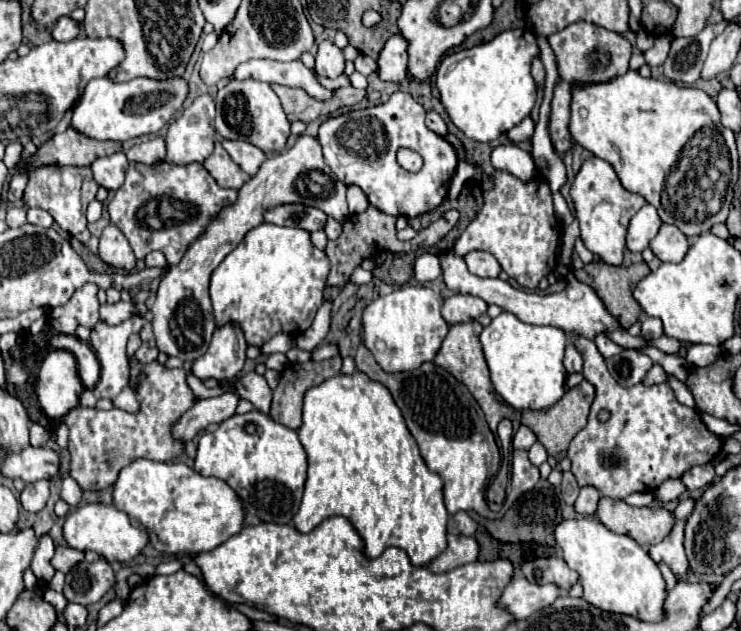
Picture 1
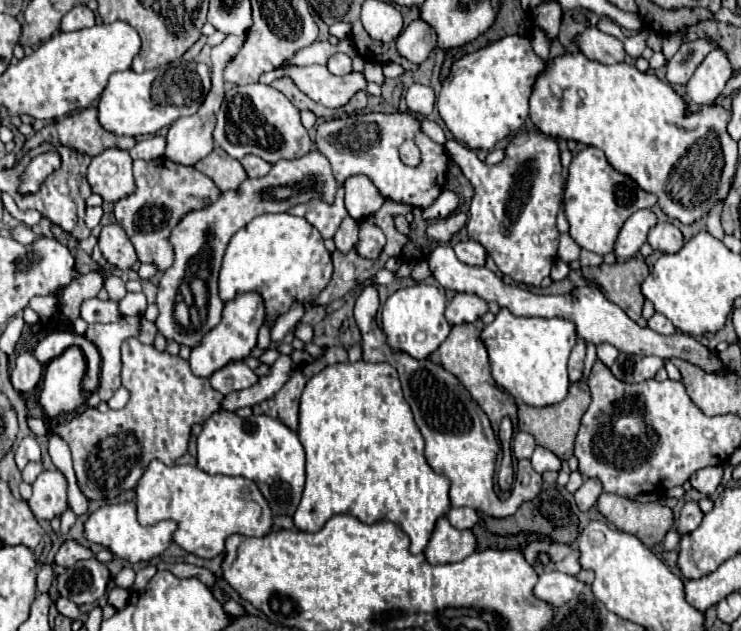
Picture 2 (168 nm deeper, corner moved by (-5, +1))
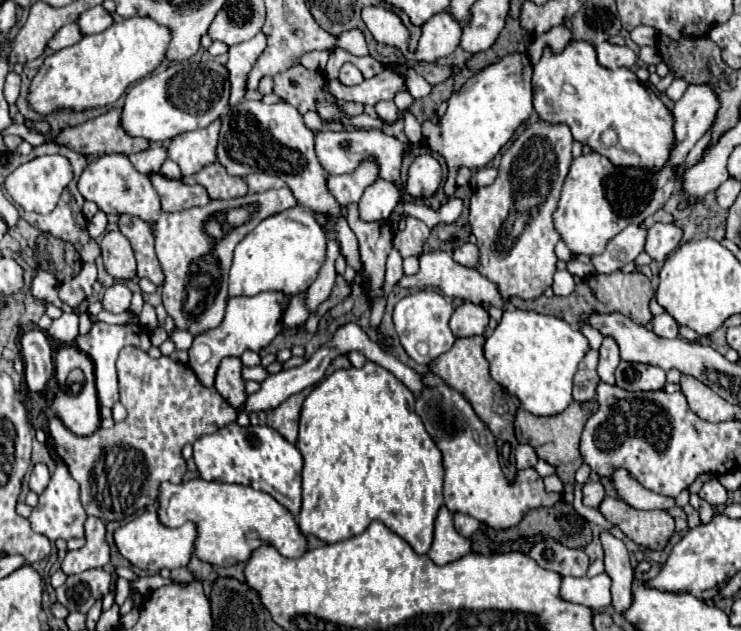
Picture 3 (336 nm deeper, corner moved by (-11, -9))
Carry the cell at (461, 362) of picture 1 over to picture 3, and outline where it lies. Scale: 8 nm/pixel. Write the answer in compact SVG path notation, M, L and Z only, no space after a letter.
M470 336L470 338L458 338L454 342L454 346L440 354L436 360L432 360L432 364L428 364L428 370L434 372L436 376L440 376L448 386L452 386L454 390L458 390L474 408L474 412L478 414L478 418L490 428L490 432L496 438L498 448L504 442L510 442L512 448L518 446L516 436L514 436L514 418L516 418L516 410L520 406L518 398L508 394L500 384L496 384L488 372L488 360L484 358L484 336Z

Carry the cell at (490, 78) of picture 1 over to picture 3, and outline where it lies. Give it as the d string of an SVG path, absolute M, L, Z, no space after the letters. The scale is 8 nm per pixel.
M508 54L502 60L476 72L466 84L448 98L448 110L436 126L434 122L424 122L422 132L426 138L426 148L442 154L448 164L448 180L444 192L454 194L456 170L460 166L484 168L488 166L500 148L514 136L516 128L526 122L532 114L532 72L534 66L526 54Z

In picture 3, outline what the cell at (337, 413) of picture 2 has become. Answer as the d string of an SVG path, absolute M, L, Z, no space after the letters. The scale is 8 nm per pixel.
M366 362L362 368L348 368L348 370L336 370L330 376L326 376L304 400L302 406L302 414L300 414L300 436L298 436L298 450L304 456L304 470L302 470L302 510L300 510L300 518L298 518L298 526L306 536L316 536L322 542L340 542L346 540L350 536L358 536L362 534L374 520L384 522L392 532L396 532L398 536L402 536L416 554L426 554L432 546L432 538L434 538L434 522L438 516L438 510L444 504L444 494L442 494L442 486L444 486L444 470L440 464L440 450L436 448L436 444L432 442L432 438L428 436L420 416L416 416L416 412L412 410L412 402L414 402L414 394L388 370L380 368L374 362Z

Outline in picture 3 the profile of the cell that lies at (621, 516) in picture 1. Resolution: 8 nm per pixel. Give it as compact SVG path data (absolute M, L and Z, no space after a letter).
M606 496L598 510L630 540L650 550L664 550L674 532L674 518L666 510L636 510L612 496Z

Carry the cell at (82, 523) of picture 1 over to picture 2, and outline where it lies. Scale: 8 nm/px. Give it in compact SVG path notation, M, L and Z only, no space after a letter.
M124 502L124 504L106 504L100 506L90 518L86 520L86 538L92 542L98 542L106 546L114 556L136 564L136 562L148 562L156 556L160 556L170 544L172 544L172 534L176 530L176 522L164 520L152 526L142 526L136 520L136 506L134 502Z

